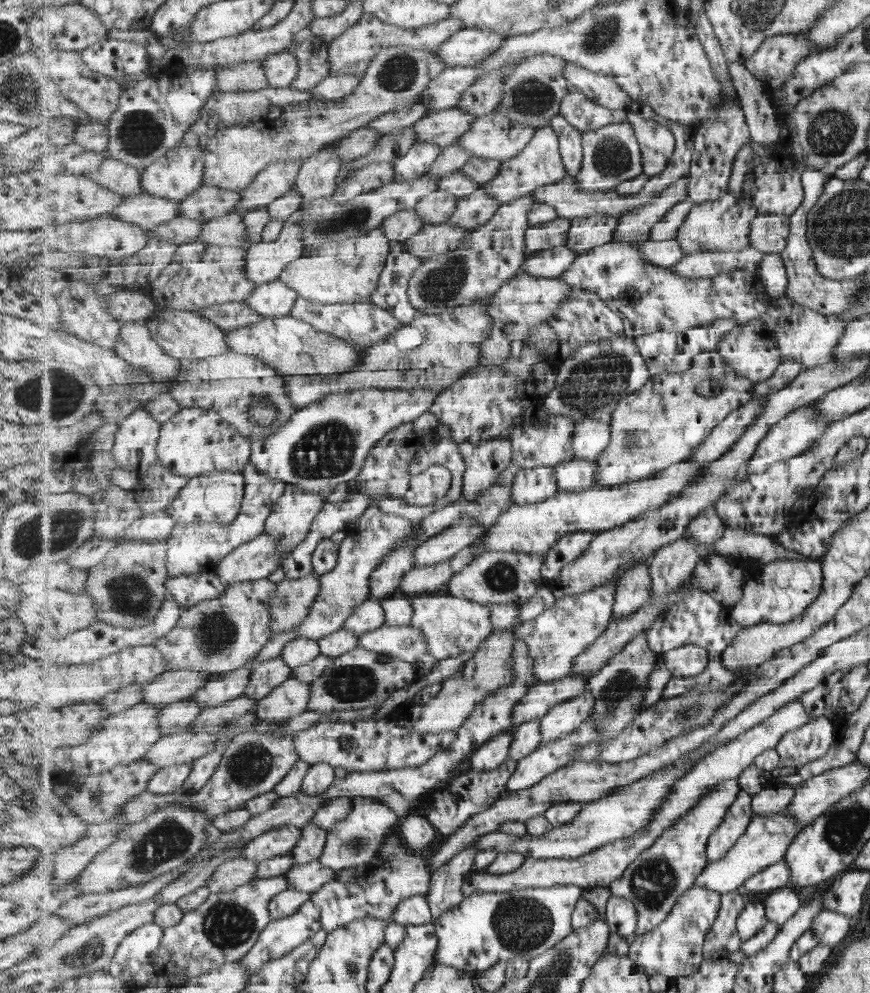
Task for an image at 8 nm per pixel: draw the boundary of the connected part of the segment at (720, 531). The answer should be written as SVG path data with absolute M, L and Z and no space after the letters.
M715 505L709 506L699 513L687 526L684 538L692 538L694 542L717 542L724 537L726 522L719 516Z

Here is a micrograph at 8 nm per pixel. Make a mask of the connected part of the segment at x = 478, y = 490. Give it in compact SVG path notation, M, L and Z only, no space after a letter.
M509 434L478 445L471 442L460 444L460 451L467 466L462 499L482 498L484 492L496 483L501 472L505 472L511 466L513 463L513 445L512 440L507 435Z

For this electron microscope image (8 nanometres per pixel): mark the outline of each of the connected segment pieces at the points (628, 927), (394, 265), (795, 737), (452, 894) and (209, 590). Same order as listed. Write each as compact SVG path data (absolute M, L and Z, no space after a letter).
M615 895L608 900L605 911L610 928L630 941L638 927L638 912L634 902Z
M391 241L388 262L371 302L383 310L389 310L401 324L412 324L421 313L411 302L408 290L411 274L422 267L422 259L411 256L403 241Z
M817 718L805 727L787 733L776 746L782 767L801 767L823 758L833 748L835 722Z
M475 842L467 845L455 858L450 858L432 874L432 888L426 896L433 920L458 907L465 898L462 888L467 878L476 871Z
M214 570L203 574L171 577L166 583L168 596L172 596L183 611L191 609L203 600L219 598L226 591L226 587Z

